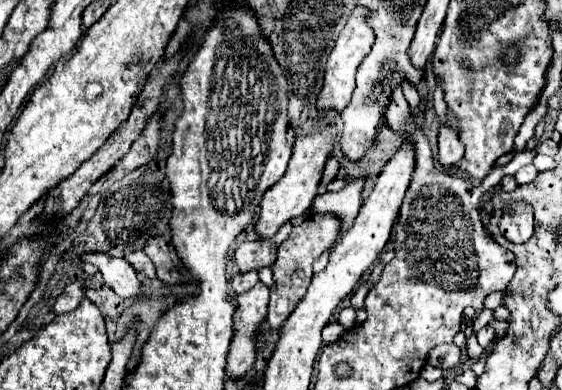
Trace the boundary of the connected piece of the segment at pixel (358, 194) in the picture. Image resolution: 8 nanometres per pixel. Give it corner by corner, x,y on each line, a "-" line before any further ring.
344,176
344,182
346,182
346,186
340,192
320,194
310,206
312,212
316,212
316,214
334,214
342,222
342,230
340,230
336,242
332,244
332,248
338,244
340,236
352,226
352,222
354,222
354,218
360,210
366,176
356,176
356,178

